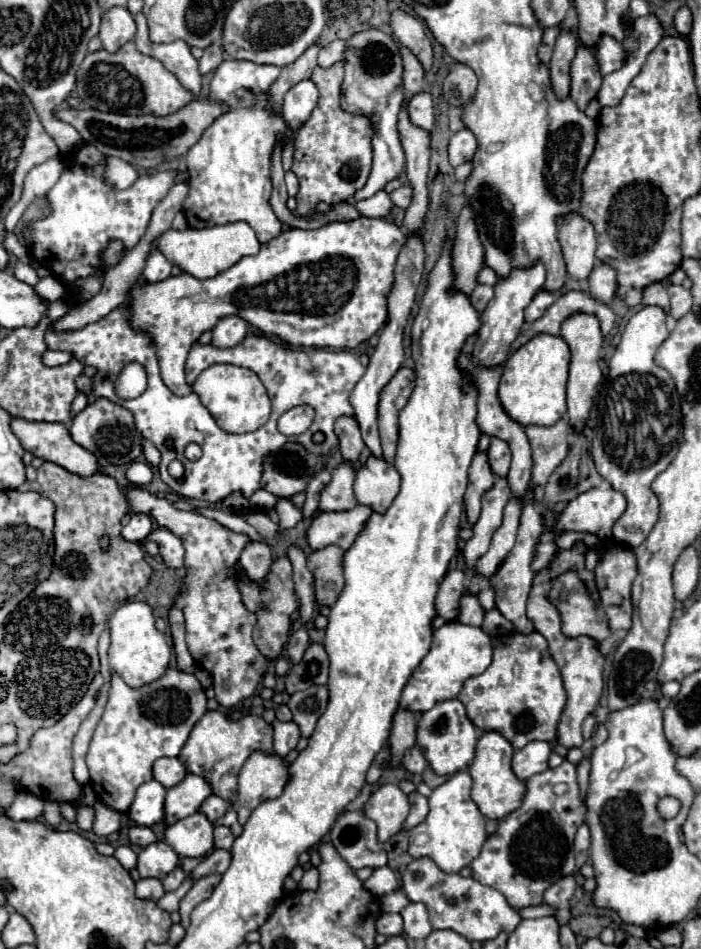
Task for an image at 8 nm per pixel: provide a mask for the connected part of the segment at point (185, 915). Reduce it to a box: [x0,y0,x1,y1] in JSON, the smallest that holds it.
[179,874,221,928]

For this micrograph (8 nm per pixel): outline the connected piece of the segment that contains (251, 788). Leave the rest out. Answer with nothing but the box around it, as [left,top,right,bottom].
[239,752,289,824]

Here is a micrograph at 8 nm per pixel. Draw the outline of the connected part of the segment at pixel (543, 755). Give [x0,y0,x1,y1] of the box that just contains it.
[511,742,551,780]

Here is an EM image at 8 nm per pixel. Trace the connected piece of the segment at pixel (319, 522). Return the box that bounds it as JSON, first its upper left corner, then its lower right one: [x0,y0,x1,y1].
[307,504,371,550]

